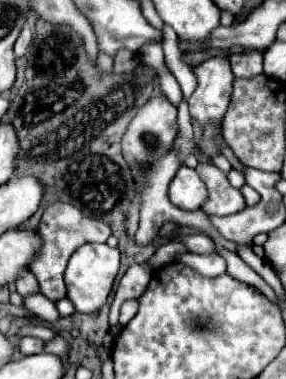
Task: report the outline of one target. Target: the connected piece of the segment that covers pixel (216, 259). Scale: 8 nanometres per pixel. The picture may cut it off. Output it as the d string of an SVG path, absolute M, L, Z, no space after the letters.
M181 255L179 261L205 277L219 277L225 273L225 259L219 255L201 255L201 257L185 257Z

